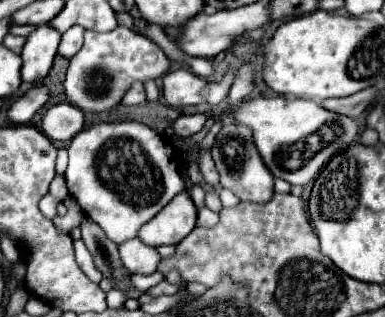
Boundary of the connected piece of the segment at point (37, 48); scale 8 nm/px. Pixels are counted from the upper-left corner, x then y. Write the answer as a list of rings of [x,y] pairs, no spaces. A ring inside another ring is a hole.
[[[49,24],[37,26],[27,36],[27,42],[25,42],[23,52],[21,52],[23,82],[35,84],[35,82],[43,80],[49,74],[49,70],[53,66],[53,58],[57,54],[59,40],[61,40],[61,32],[55,30]]]

